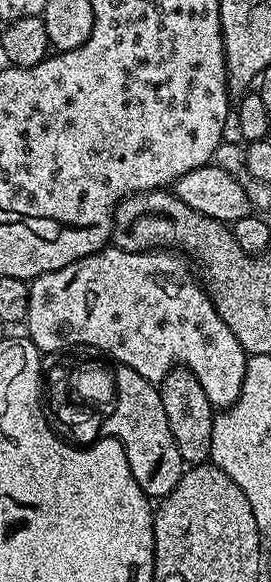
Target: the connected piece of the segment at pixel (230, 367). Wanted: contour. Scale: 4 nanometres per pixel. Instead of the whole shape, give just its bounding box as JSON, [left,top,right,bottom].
[25,248,249,408]

